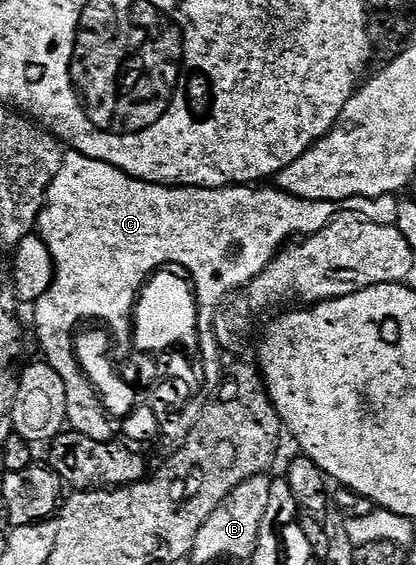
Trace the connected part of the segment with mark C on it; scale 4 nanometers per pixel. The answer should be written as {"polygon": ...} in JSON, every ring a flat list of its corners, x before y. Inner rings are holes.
{"polygon":[[68,150,63,156,63,164,57,173,57,177,53,177,53,181,47,190,47,199,43,203,43,211,39,215,37,224,38,238,43,240,44,245,49,249,51,260,55,266,55,277,51,280,49,289,40,299,35,300,33,310,35,310,35,335,39,338,39,347,43,350,42,358,53,369,57,369,57,373,61,377,61,381,65,381,65,397,67,398,67,422,70,430,79,431,85,437,93,437,102,443,107,440,107,423,103,423,103,415,99,415,99,407,95,403,95,399,91,396,91,391,87,391,87,385,79,378,75,363,72,363,71,352,69,347,69,331,75,329,79,314,87,312,95,312,97,317,110,319,110,321,127,321,131,311,131,299,136,297,137,291,141,289,141,281,147,272,152,268,166,268,167,264,174,263,185,265,187,269,194,272,194,279,203,287,199,290,199,296,203,297,203,303,206,309,203,310,202,330,207,333,207,343,212,343,215,339,213,330,213,311,212,296,208,289,211,287,239,287,252,283,261,272,266,269,273,261,276,251,280,250,288,241,294,240,296,237,306,237,316,235,321,229,325,229,325,225,330,219,340,214,340,204,330,203,329,201,309,201,308,199,292,199,290,195,284,191,276,189,274,186,264,186,262,189,256,189,251,185,232,185,230,187,172,187,161,183,147,183,143,179,135,179,131,175,126,175,121,169,117,169,113,165,109,165,105,161,97,161,93,157,85,157,80,151]]}

